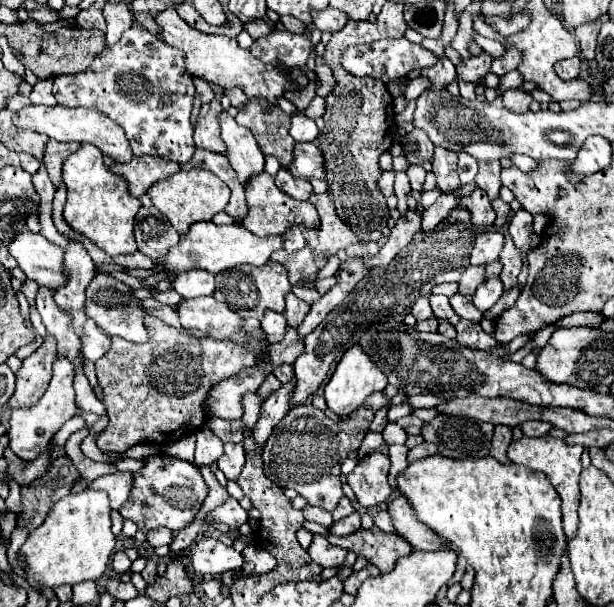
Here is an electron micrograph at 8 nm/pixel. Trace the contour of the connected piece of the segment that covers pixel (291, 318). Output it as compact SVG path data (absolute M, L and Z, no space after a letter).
M292 292L286 296L286 310L284 310L284 316L288 320L288 326L298 326L300 320L304 320L304 316L308 314L308 304L300 298L296 298Z

